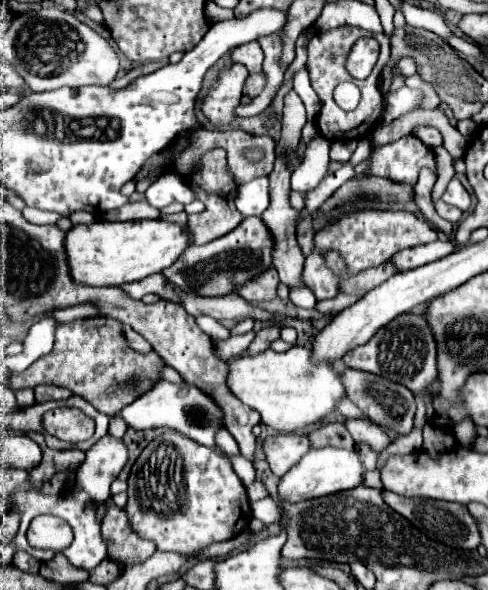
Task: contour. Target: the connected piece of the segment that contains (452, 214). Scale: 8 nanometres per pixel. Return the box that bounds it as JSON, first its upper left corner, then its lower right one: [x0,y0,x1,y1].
[432,200,462,224]

